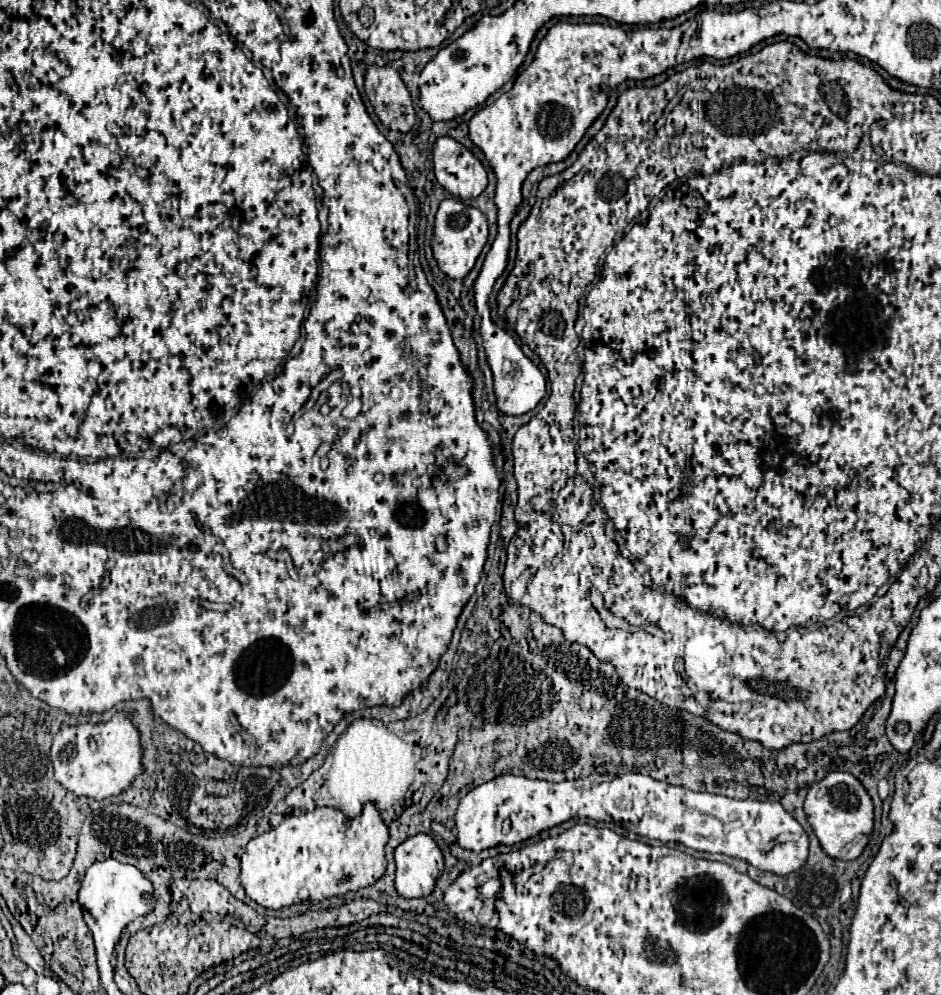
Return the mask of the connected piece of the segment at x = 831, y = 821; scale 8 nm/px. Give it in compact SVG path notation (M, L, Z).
M831 772L809 788L805 798L807 820L825 854L837 860L855 860L869 842L873 830L873 802L863 784L849 772Z

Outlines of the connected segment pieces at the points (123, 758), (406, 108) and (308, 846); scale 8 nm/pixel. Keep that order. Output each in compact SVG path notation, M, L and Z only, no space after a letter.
M123 712L115 714L107 724L63 726L53 738L51 762L55 780L75 796L103 800L123 792L137 774L141 774L139 732Z
M369 64L365 70L365 94L387 128L399 132L409 132L413 128L413 100L395 68Z
M365 804L359 818L347 818L335 808L315 808L301 816L285 818L277 828L253 838L245 854L241 856L241 884L249 898L259 906L277 910L281 906L291 906L297 900L321 902L331 896L347 894L349 890L359 890L375 884L387 868L385 846L389 842L389 828L379 816L375 804Z

